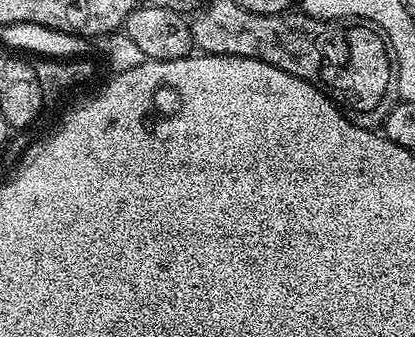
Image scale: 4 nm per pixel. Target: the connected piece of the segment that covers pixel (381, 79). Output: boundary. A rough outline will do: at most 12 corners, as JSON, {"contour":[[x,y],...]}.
{"contour":[[366,18],[319,32],[316,79],[342,116],[397,97],[389,41]]}

